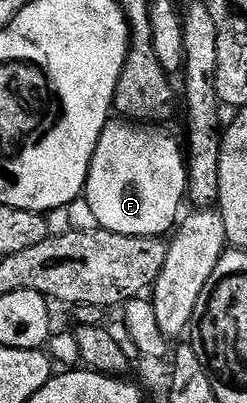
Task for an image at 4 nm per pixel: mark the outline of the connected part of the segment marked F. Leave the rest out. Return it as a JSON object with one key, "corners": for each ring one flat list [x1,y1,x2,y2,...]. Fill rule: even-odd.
{"corners":[[111,118,104,126,84,189,99,228,116,234,162,238,179,223,178,211,188,196,184,148,158,128,161,127,129,118]]}

